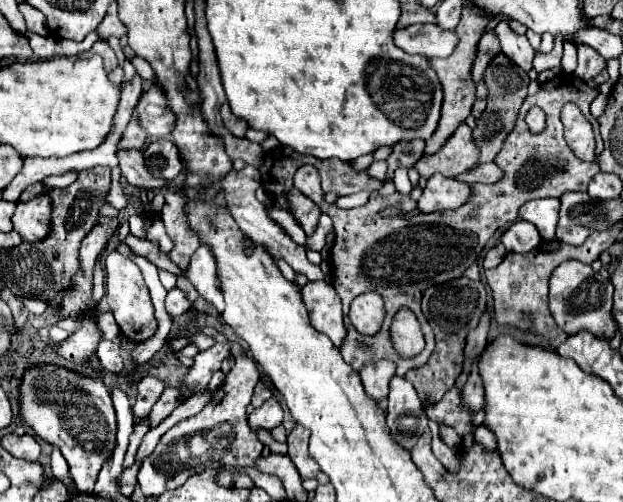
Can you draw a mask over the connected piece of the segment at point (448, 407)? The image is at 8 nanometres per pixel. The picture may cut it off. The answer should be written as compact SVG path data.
M453 387L447 395L425 409L427 417L435 423L445 423L453 427L463 439L473 429L473 415L467 413L467 407L461 403L461 391Z

